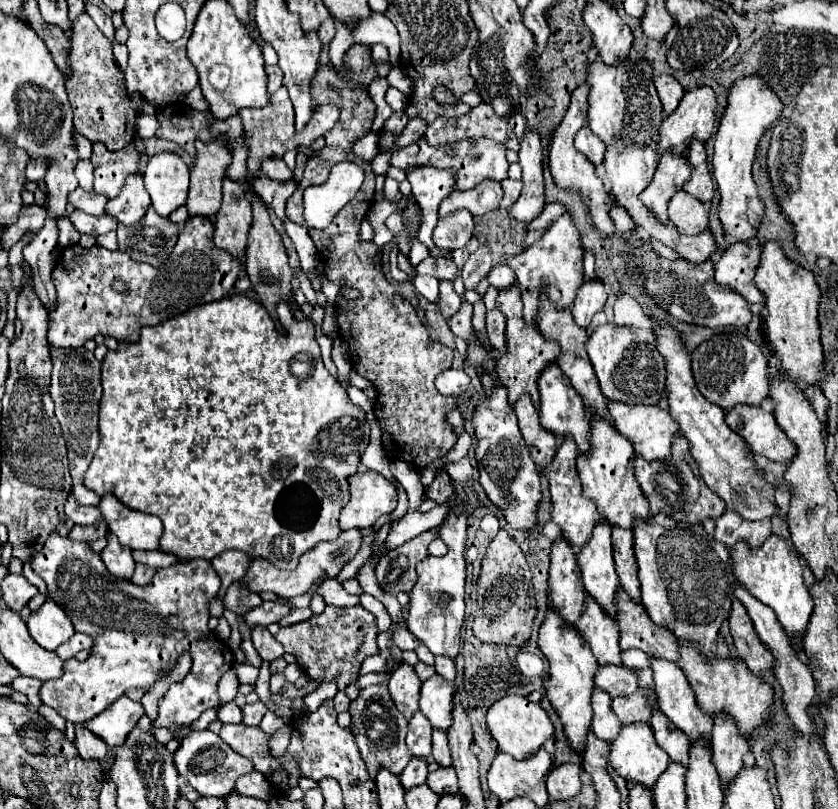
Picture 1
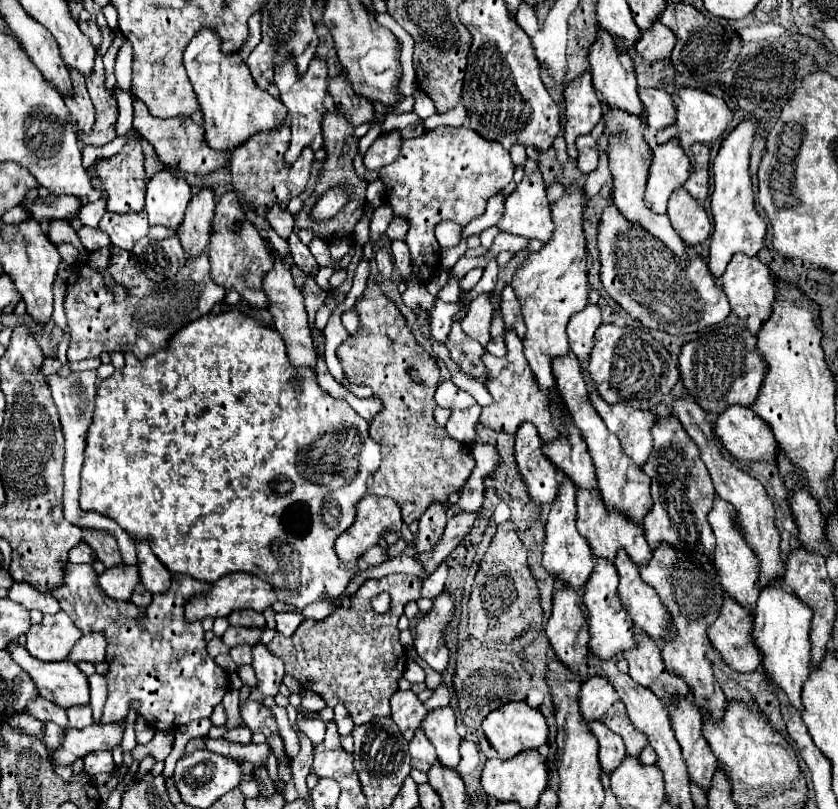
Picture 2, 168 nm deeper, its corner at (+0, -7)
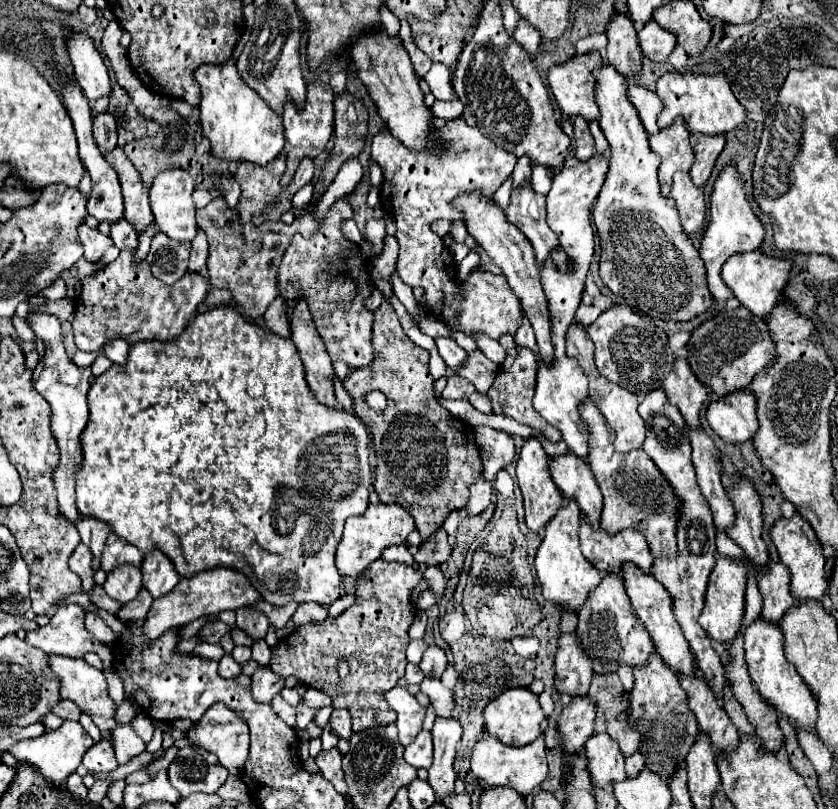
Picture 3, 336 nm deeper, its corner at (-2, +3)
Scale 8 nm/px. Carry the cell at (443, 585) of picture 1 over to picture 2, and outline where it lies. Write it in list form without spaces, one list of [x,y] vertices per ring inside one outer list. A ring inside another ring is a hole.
[[[441,592],[433,600],[433,610],[417,622],[415,650],[437,672],[443,672],[449,662],[449,650],[443,640],[443,628],[453,616],[453,598]]]

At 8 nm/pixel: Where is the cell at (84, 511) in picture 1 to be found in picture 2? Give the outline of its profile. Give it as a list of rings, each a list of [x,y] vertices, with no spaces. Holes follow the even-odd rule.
[[[83,530],[83,540],[95,550],[97,558],[103,562],[105,568],[113,568],[113,566],[125,564],[121,554],[119,554],[117,542],[115,542],[115,538],[111,534],[101,534],[101,530],[97,530],[97,532]]]

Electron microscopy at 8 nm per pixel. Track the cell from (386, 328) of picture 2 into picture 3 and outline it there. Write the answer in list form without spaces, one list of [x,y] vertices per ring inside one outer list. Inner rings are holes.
[[[383,300],[381,306],[375,310],[375,324],[373,324],[373,350],[375,360],[369,366],[353,368],[347,378],[343,378],[343,386],[347,392],[355,398],[355,414],[363,420],[363,424],[369,428],[373,436],[375,456],[377,456],[377,476],[375,476],[375,490],[381,498],[381,502],[391,504],[403,504],[403,508],[415,518],[415,524],[427,540],[445,520],[445,516],[451,510],[459,510],[469,500],[469,486],[479,478],[481,474],[481,460],[477,452],[477,444],[473,440],[473,428],[463,424],[459,418],[451,418],[451,414],[435,400],[435,380],[429,374],[429,352],[413,344],[399,320],[393,308]],[[369,390],[381,390],[387,396],[387,408],[383,412],[373,412],[365,402],[363,396]]]

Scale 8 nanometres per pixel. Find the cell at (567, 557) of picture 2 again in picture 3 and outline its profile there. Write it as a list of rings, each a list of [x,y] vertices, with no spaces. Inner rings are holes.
[[[567,500],[567,504],[563,508],[559,508],[555,512],[555,516],[547,522],[545,538],[535,556],[535,570],[537,570],[537,578],[541,582],[541,588],[543,588],[543,596],[561,608],[569,606],[573,610],[579,610],[583,606],[583,602],[587,600],[587,594],[603,578],[601,572],[597,568],[593,568],[593,564],[589,564],[589,560],[585,560],[585,556],[581,552],[579,514],[581,514],[579,504],[575,500]]]

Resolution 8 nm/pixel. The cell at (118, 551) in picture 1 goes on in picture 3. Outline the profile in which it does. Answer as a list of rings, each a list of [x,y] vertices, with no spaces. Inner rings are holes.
[[[121,564],[117,566],[113,572],[107,574],[107,580],[103,584],[105,592],[119,600],[121,604],[133,600],[137,596],[137,592],[141,590],[143,582],[141,582],[141,570],[133,564]]]

